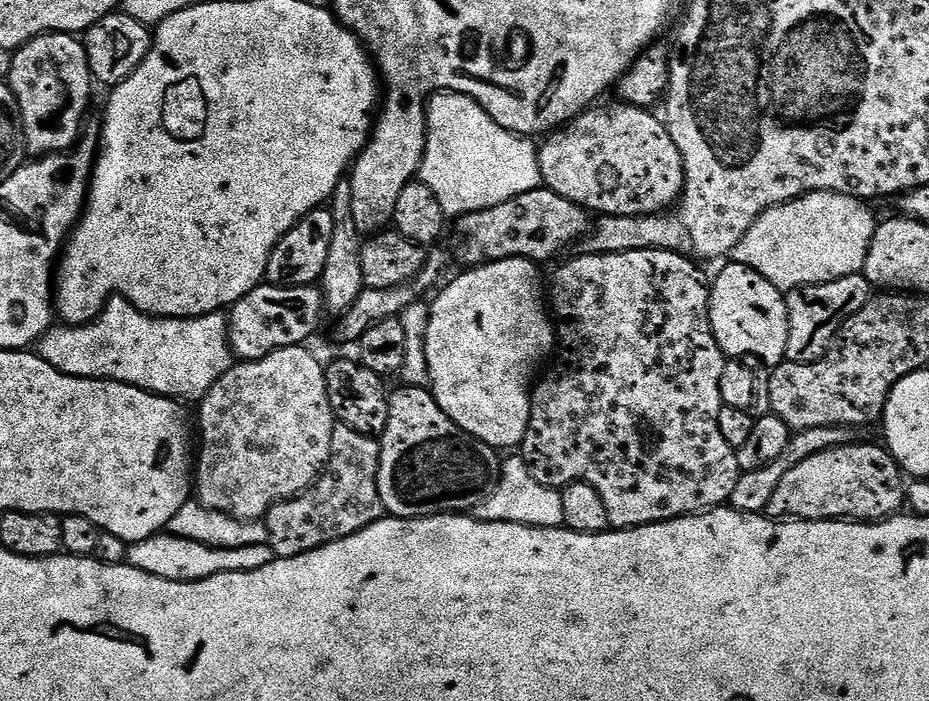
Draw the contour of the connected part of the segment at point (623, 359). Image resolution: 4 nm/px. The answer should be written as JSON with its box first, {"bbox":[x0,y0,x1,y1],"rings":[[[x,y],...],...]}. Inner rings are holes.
{"bbox":[518,248,741,530],"rings":[[[661,248],[601,256],[580,254],[577,257],[577,260],[566,261],[557,270],[556,277],[550,280],[550,308],[554,313],[558,351],[554,356],[556,369],[533,387],[530,422],[518,449],[526,466],[530,466],[530,474],[534,474],[535,480],[542,482],[542,486],[557,490],[574,482],[586,482],[594,486],[594,490],[602,494],[602,502],[606,502],[608,517],[612,528],[616,530],[657,524],[679,516],[694,516],[698,512],[708,511],[709,508],[727,505],[730,494],[734,494],[734,485],[738,483],[741,470],[736,449],[730,446],[730,442],[726,442],[726,438],[722,438],[722,430],[718,430],[718,414],[722,407],[720,383],[726,357],[710,326],[710,284],[707,279],[704,281],[704,272],[700,269],[703,267],[687,255],[667,252]]]}

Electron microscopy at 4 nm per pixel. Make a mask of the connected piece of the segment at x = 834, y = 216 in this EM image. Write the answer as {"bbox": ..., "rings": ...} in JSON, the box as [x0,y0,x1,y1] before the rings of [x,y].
{"bbox":[734,192,878,290],"rings":[[[808,192],[797,200],[774,206],[762,213],[754,226],[750,226],[750,230],[746,230],[734,253],[735,263],[762,274],[766,282],[781,290],[800,288],[804,284],[830,282],[855,272],[863,273],[867,252],[871,248],[878,225],[878,217],[868,208],[871,207],[865,201],[837,192]]]}

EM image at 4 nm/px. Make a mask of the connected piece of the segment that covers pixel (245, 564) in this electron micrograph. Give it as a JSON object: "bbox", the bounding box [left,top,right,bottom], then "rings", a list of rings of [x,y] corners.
{"bbox":[126,530,277,582],"rings":[[[167,530],[146,538],[142,542],[134,542],[128,546],[126,563],[138,570],[146,570],[146,574],[154,574],[154,578],[166,578],[170,582],[198,582],[202,578],[214,578],[214,574],[238,574],[246,570],[259,570],[272,560],[277,559],[270,545],[238,546],[236,550],[222,550],[214,546],[202,546],[202,542],[190,542],[190,538],[178,538]]]}

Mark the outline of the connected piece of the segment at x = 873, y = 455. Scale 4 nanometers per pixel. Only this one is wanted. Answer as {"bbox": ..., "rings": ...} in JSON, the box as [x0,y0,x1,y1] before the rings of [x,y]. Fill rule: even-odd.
{"bbox":[767,442,906,522],"rings":[[[857,442],[822,450],[822,454],[813,454],[810,458],[806,458],[806,462],[798,462],[798,466],[794,466],[794,470],[788,471],[782,477],[782,482],[778,482],[774,494],[770,494],[767,515],[777,522],[782,520],[875,522],[897,515],[906,504],[906,480],[902,475],[902,469],[887,447],[879,443],[878,445],[864,443]]]}

